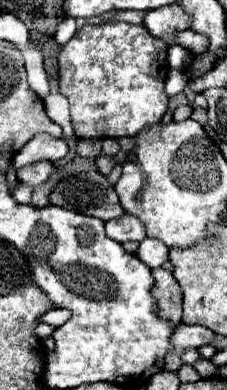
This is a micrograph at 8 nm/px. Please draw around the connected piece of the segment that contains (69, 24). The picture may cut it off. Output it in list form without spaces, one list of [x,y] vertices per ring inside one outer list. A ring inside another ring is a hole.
[[[67,17],[65,21],[61,21],[59,23],[59,27],[57,27],[57,33],[55,33],[55,41],[59,43],[59,45],[65,45],[73,35],[75,35],[75,19],[71,19],[71,17]]]

